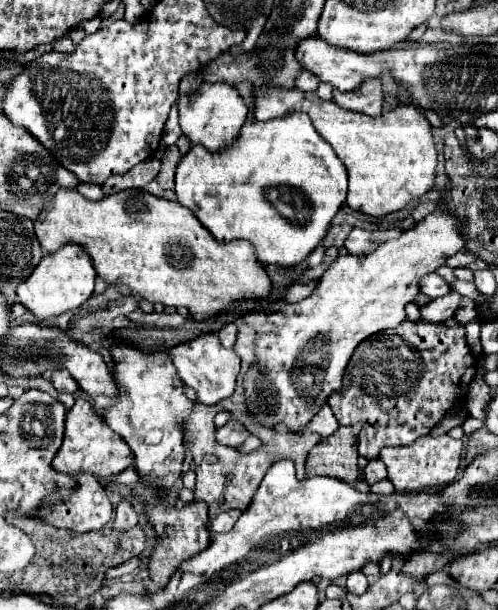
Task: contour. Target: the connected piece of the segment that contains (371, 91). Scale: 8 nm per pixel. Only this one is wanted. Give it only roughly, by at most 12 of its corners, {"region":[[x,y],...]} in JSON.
{"region":[[368,81],[334,101],[344,109],[378,117],[384,103],[382,83]]}

